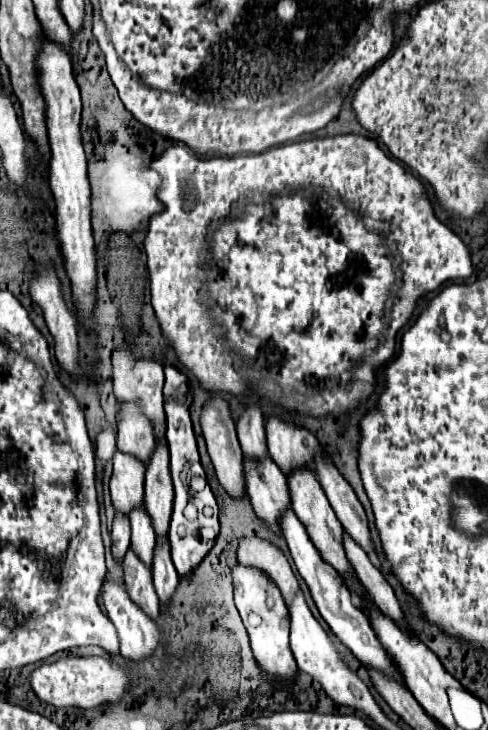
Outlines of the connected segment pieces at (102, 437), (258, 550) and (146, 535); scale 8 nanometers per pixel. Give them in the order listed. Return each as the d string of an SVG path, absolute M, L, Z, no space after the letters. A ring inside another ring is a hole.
M105 430L97 436L97 458L101 460L111 460L115 454L115 434L111 430Z
M251 536L241 540L237 554L241 564L249 568L259 568L263 574L267 574L277 584L285 604L289 606L293 596L299 592L299 582L293 576L293 570L283 552L273 544L269 544L267 540Z
M137 508L135 512L131 512L131 548L133 552L139 556L139 560L143 560L143 564L147 564L147 568L151 570L153 564L153 548L155 548L155 532L151 528L151 520L145 512L145 508Z

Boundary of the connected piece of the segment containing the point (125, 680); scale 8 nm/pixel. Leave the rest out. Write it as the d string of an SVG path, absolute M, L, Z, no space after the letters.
M65 656L59 658L53 664L39 666L31 676L31 686L39 700L53 704L57 708L61 706L79 706L79 708L95 708L105 702L119 700L129 684L129 676L125 670L117 664L109 664L103 658L77 658L77 656Z

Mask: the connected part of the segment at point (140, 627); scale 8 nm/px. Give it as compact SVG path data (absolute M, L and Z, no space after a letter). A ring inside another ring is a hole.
M105 582L103 602L107 608L107 616L115 624L119 634L121 656L131 662L149 658L161 642L157 624L131 602L123 584Z

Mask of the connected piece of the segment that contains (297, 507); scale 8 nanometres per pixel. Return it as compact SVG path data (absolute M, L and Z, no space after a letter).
M303 468L303 470L293 472L287 480L289 480L289 490L291 490L293 512L295 512L297 518L303 522L303 526L305 526L305 530L307 530L311 542L313 542L315 548L319 550L323 562L327 562L329 566L333 566L333 568L337 570L337 574L343 578L343 582L345 582L345 586L349 588L349 592L353 592L355 596L359 596L361 602L367 602L367 600L369 600L369 594L367 594L367 590L363 588L361 580L357 578L355 568L351 566L351 562L349 562L347 556L345 556L345 548L343 548L343 526L341 526L341 522L337 520L333 508L329 506L329 500L327 500L327 496L325 496L321 484L317 482L315 474L313 474L311 470L305 470L305 468Z

